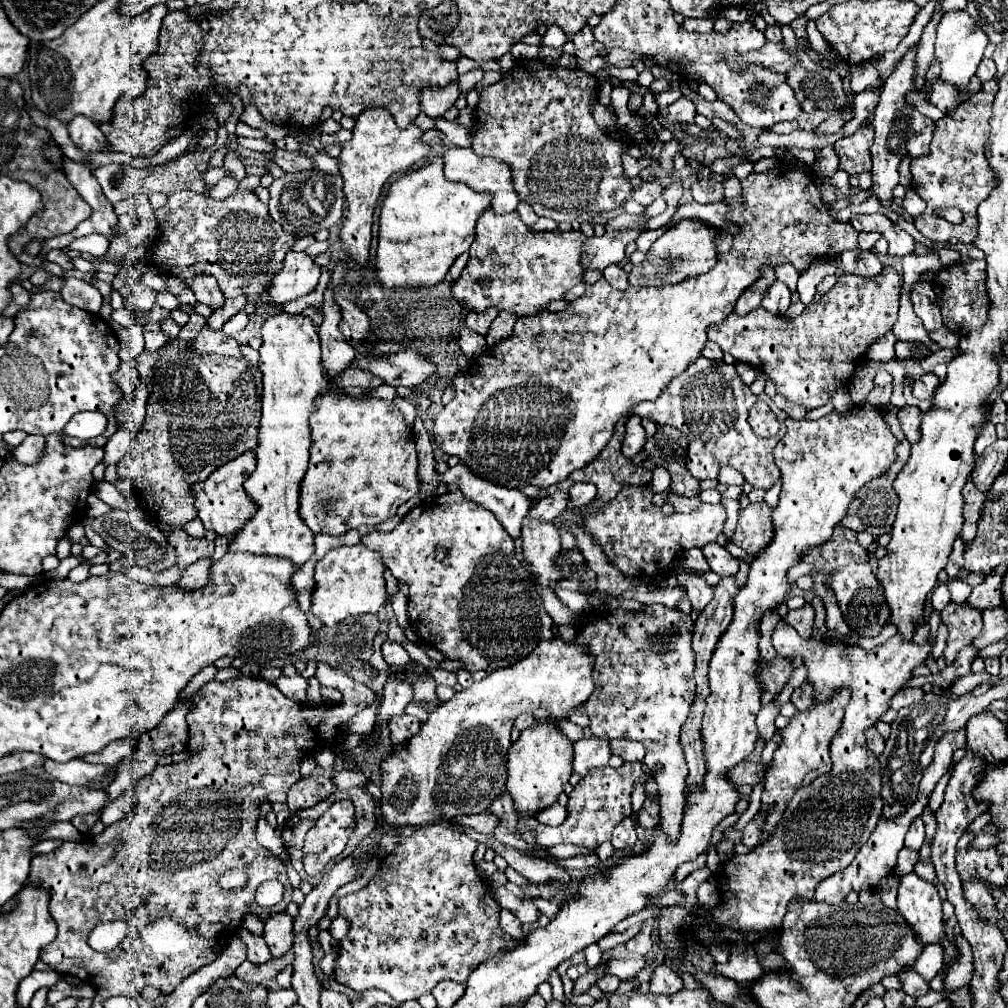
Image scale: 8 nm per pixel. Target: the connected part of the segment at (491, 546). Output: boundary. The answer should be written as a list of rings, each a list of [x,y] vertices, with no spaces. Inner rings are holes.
[[[459,490],[425,498],[395,526],[395,530],[369,532],[361,542],[383,556],[383,562],[397,580],[407,582],[409,626],[419,640],[437,648],[445,658],[461,660],[469,672],[493,672],[511,666],[523,660],[523,656],[527,656],[541,640],[551,640],[555,636],[555,624],[547,612],[543,612],[535,584],[531,584],[531,574],[519,560],[515,560],[513,538],[507,536],[493,512],[475,504]],[[437,546],[447,550],[447,556],[441,562],[435,560]]]

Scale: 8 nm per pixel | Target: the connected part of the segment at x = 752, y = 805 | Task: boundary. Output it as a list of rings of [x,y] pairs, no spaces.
[[[755,784],[755,786],[753,786],[753,792],[751,792],[751,796],[749,796],[749,806],[747,806],[747,810],[739,816],[739,820],[737,820],[737,824],[735,824],[733,828],[743,830],[743,828],[747,826],[747,822],[755,816],[755,812],[759,810],[759,804],[761,804],[761,792],[763,792],[763,784]]]

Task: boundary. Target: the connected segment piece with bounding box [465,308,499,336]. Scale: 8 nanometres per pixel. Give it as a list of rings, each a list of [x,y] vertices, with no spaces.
[[[487,308],[487,310],[483,310],[483,312],[469,312],[467,314],[467,326],[471,328],[471,330],[475,330],[477,334],[487,334],[489,332],[489,326],[491,326],[491,322],[495,320],[495,316],[499,314],[499,310],[497,308]]]

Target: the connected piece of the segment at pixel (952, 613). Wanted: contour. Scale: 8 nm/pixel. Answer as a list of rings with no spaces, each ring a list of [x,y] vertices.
[[[949,602],[941,612],[941,618],[949,628],[943,658],[945,658],[945,664],[951,664],[955,660],[955,652],[959,652],[961,646],[971,644],[975,636],[979,636],[983,628],[983,616],[979,608],[973,608],[967,602],[965,604]]]

